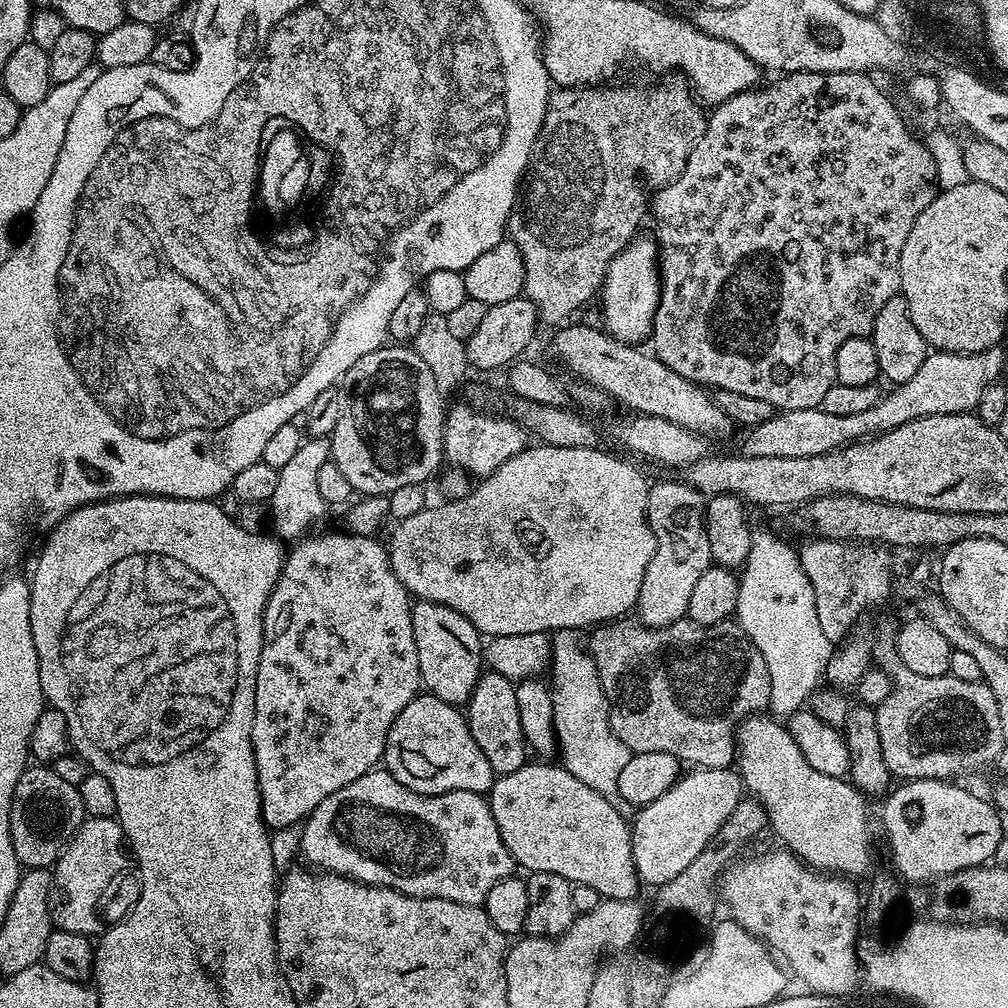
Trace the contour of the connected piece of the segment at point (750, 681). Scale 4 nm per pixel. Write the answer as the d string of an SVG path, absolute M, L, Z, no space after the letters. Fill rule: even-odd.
M626 618L619 621L611 621L595 627L589 635L587 649L595 660L596 669L602 682L603 690L609 699L609 720L611 730L623 745L631 753L668 753L680 759L681 763L690 763L693 767L708 769L724 769L731 767L736 760L735 736L741 721L747 716L760 714L770 705L770 670L766 670L766 658L750 642L750 638L733 621L727 620L716 624L698 624L687 618L671 623L664 627L646 627L638 620Z

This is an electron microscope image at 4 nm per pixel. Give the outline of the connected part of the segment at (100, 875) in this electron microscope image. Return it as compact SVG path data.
M97 816L85 819L72 839L64 845L52 872L54 887L50 903L52 922L56 928L89 938L95 937L101 931L100 916L96 911L100 908L104 891L124 868L124 852L126 856L126 841L119 820Z

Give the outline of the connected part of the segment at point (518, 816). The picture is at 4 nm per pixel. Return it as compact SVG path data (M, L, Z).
M525 762L514 774L496 776L492 790L487 793L488 805L492 808L494 822L498 822L498 834L506 842L513 861L528 872L562 874L573 886L580 885L596 890L605 900L636 900L636 891L642 881L636 874L632 857L632 829L629 821L598 790L590 790L586 782L578 782L574 774L567 772L556 762Z

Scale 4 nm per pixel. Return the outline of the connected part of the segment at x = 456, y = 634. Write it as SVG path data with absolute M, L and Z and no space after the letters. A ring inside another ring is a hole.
M429 600L413 603L412 625L414 646L418 646L421 685L431 695L442 698L442 702L467 705L482 675L482 633L472 625L470 618L458 614L458 610Z

